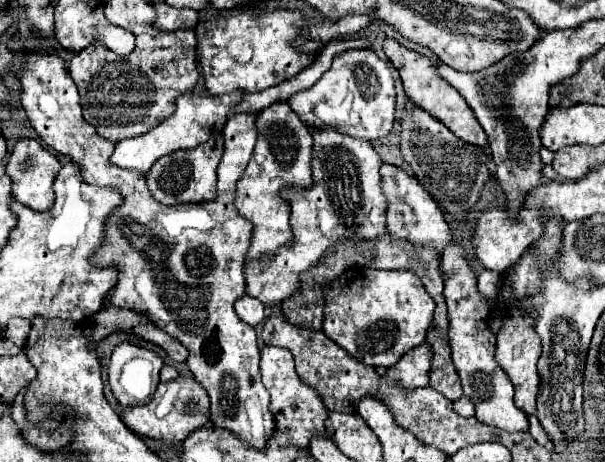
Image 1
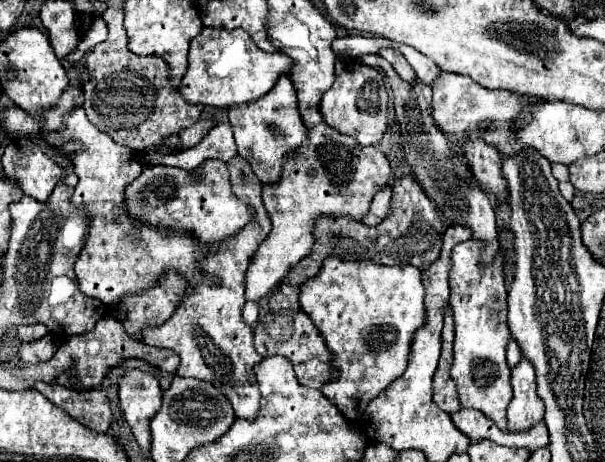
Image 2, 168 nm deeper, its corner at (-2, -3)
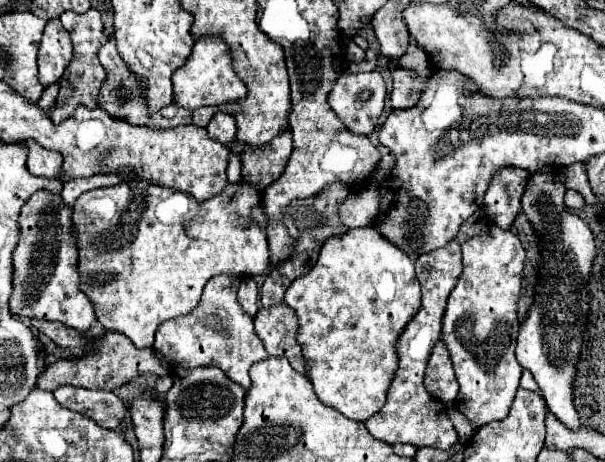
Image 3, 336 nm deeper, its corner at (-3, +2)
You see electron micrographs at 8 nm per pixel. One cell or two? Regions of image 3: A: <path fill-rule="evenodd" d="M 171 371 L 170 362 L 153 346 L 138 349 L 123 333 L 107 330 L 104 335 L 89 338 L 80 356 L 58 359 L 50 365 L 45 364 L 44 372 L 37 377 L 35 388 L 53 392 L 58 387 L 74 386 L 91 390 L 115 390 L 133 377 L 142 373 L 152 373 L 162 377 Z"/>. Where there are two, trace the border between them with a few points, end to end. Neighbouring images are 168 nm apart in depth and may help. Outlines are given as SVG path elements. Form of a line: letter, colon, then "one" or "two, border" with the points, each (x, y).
A: one

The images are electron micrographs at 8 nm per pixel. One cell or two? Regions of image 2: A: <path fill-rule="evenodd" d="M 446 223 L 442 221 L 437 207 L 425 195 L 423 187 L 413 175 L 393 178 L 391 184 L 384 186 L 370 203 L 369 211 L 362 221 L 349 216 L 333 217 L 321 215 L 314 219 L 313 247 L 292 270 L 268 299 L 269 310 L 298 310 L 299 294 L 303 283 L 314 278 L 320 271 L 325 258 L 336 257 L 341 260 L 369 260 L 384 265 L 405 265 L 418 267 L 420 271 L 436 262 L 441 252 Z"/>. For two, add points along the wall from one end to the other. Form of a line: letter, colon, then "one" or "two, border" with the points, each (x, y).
A: two, border (391, 184), (391, 203), (388, 213), (374, 226), (369, 226), (362, 221)

